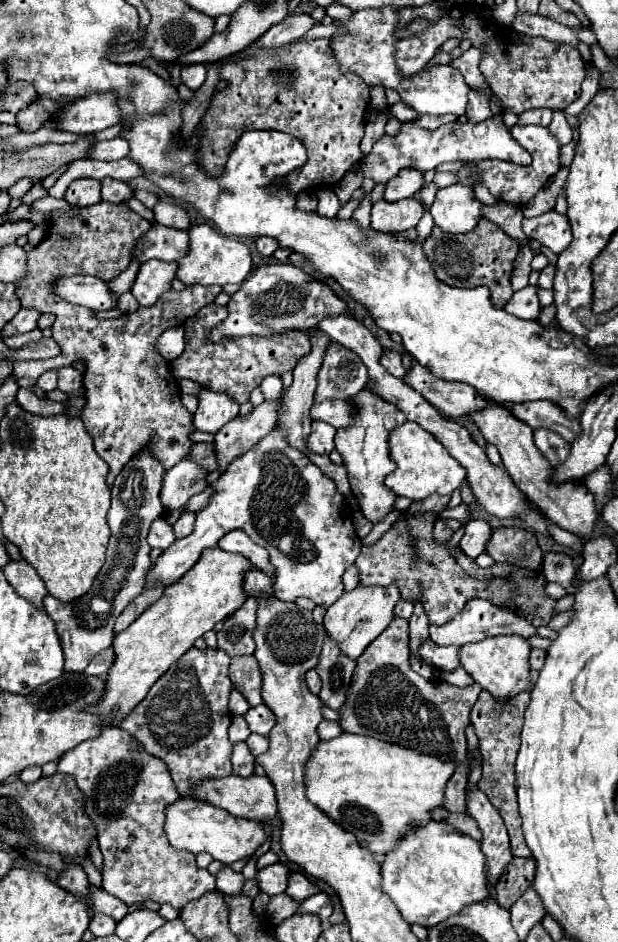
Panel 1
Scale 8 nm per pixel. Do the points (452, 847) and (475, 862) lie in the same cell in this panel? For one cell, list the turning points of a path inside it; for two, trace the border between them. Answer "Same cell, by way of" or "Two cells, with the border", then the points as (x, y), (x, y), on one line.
Same cell, by way of (472, 858)

